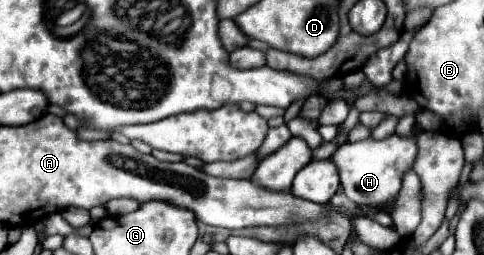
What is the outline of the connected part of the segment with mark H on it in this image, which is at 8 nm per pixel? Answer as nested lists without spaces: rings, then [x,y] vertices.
[[[389,136],[383,140],[361,140],[353,144],[343,144],[331,160],[339,166],[341,174],[341,186],[345,190],[345,196],[355,202],[357,206],[373,206],[373,208],[385,208],[389,202],[393,202],[401,190],[401,180],[407,170],[413,168],[413,162],[417,158],[417,140],[415,136]]]

